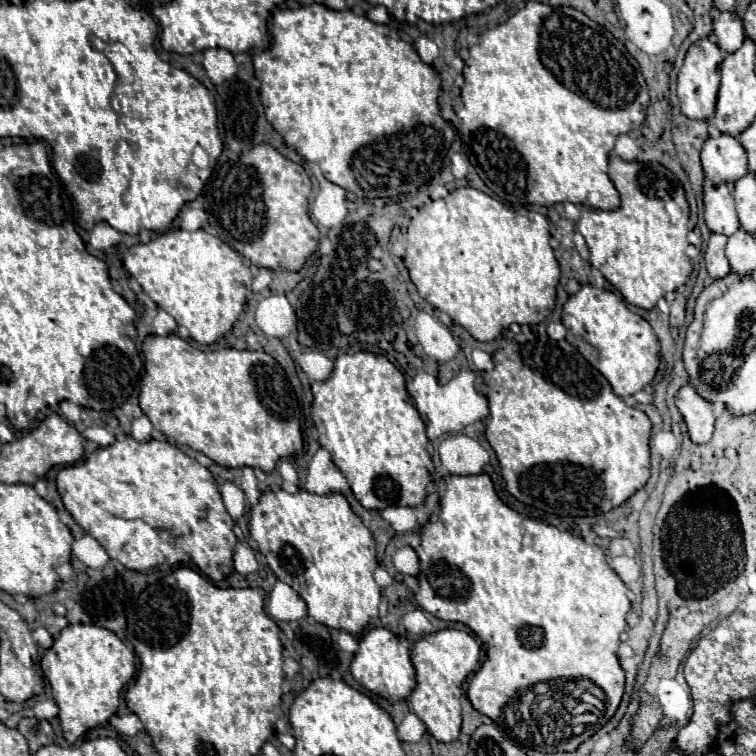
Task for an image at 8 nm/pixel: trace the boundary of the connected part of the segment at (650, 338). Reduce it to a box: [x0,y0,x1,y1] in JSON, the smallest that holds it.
[562,284,660,396]

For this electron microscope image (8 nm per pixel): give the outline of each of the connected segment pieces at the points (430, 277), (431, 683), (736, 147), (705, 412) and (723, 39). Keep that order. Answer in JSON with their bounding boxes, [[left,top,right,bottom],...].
[[404,188,558,342],[410,628,480,742],[702,134,748,184],[676,384,716,444],[714,12,744,52]]

